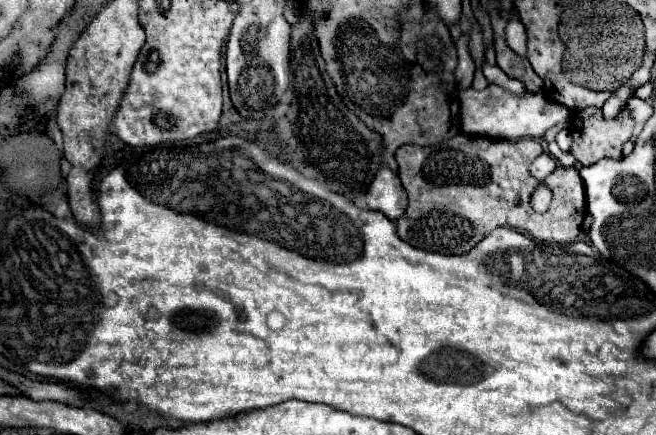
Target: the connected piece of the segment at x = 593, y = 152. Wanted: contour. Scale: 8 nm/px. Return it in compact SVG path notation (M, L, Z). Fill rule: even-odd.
M620 111L616 119L606 123L578 123L578 113L572 117L570 135L574 139L570 153L584 167L600 159L622 159L622 145L632 137L634 121L628 111Z

